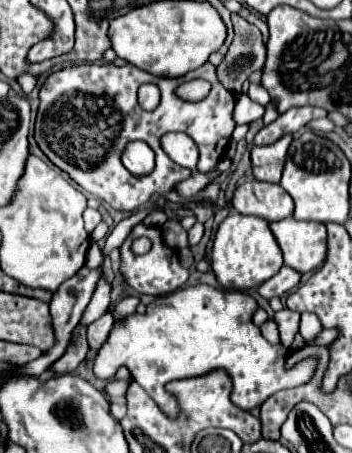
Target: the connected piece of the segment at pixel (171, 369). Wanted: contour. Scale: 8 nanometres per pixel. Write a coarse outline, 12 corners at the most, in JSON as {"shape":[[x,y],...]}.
{"shape":[[208,284],[116,322],[92,370],[166,382],[226,368],[234,404],[310,380],[316,358],[252,324],[250,294]]}

